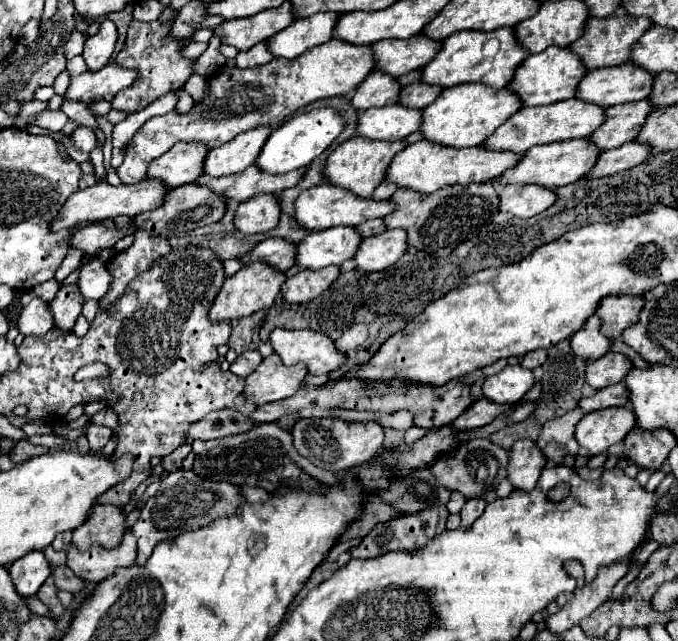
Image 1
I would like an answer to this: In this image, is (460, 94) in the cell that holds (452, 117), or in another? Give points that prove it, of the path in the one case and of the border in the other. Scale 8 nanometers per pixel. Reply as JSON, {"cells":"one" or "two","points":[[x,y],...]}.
{"cells":"one","points":[[457,106]]}

